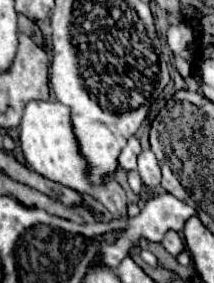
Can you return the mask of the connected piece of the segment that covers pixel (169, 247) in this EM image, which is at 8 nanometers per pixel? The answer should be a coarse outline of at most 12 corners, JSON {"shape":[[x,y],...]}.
{"shape":[[168,231],[162,239],[170,255],[176,255],[184,249],[180,233]]}

